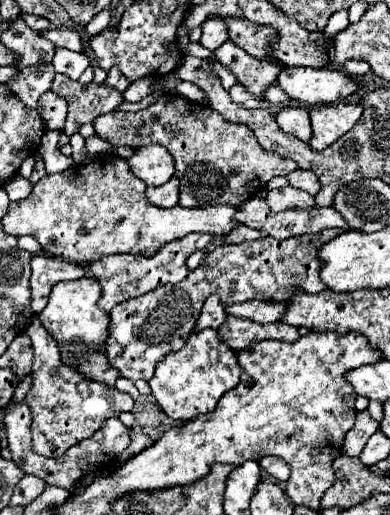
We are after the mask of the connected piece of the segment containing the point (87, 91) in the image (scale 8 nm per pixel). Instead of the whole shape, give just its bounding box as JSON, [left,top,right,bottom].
[51,73,123,135]

